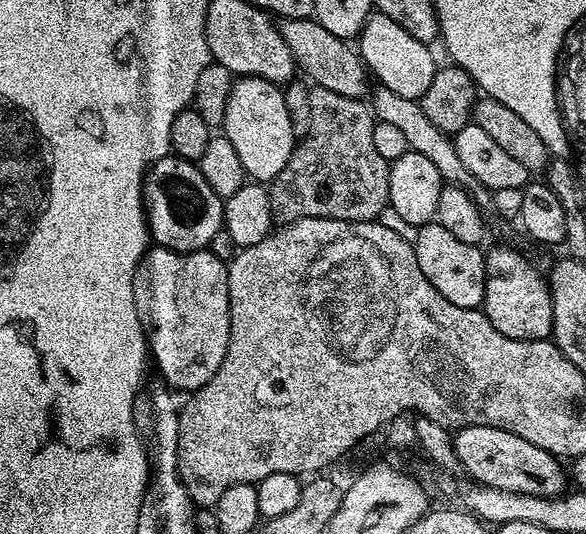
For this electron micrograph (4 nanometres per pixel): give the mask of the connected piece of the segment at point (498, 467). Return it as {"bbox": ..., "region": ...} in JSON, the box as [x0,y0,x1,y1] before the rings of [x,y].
{"bbox":[453,426,568,498],"region":[[[464,426],[453,435],[453,440],[462,470],[470,473],[475,483],[541,498],[556,498],[567,493],[568,474],[563,463],[544,448],[512,436],[512,432],[487,426]]]}

